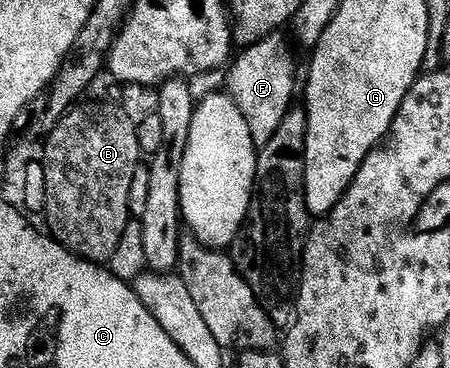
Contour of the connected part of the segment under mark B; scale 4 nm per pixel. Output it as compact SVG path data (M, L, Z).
M88 102L74 106L63 116L63 120L59 120L54 130L48 131L49 139L44 139L47 200L43 219L49 225L48 233L59 245L66 246L72 254L78 254L88 262L107 264L111 256L115 256L115 248L119 248L123 228L127 228L131 221L131 180L135 180L135 168L142 165L143 155L139 148L135 118L121 106L112 106L109 102Z

